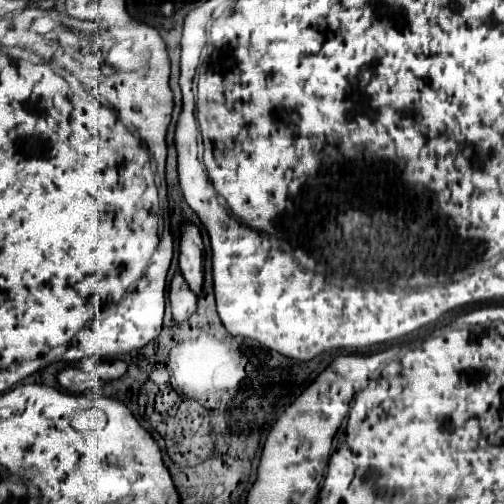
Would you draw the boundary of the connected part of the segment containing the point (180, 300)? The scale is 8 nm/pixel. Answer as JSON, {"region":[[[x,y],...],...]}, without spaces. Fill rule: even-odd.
{"region":[[[178,272],[170,282],[170,306],[172,306],[174,320],[180,322],[190,318],[192,312],[196,310],[196,300],[198,296],[190,290],[190,286],[186,286],[186,280]]]}

